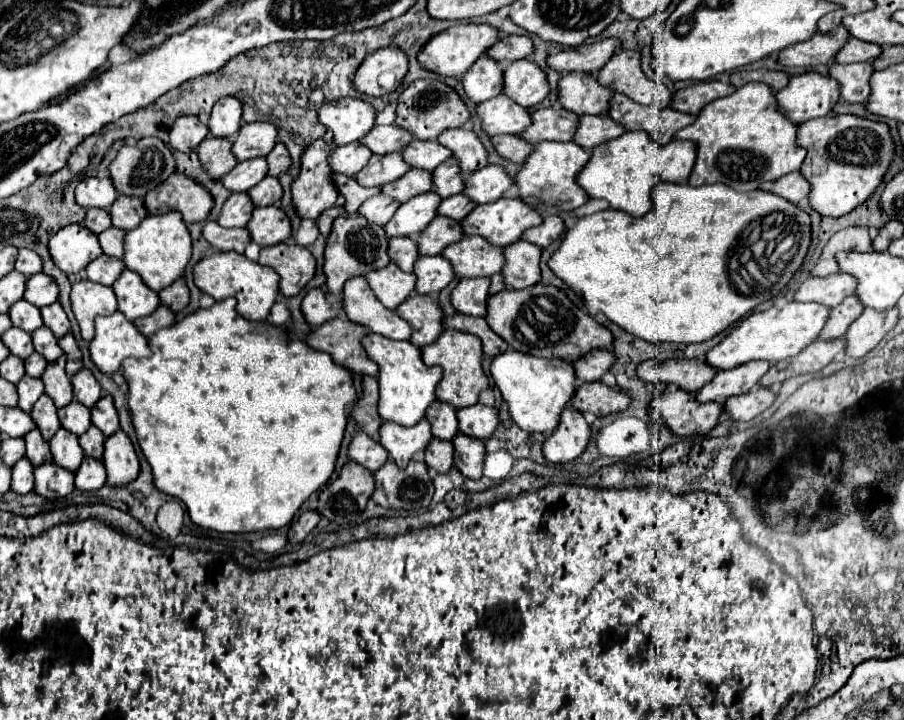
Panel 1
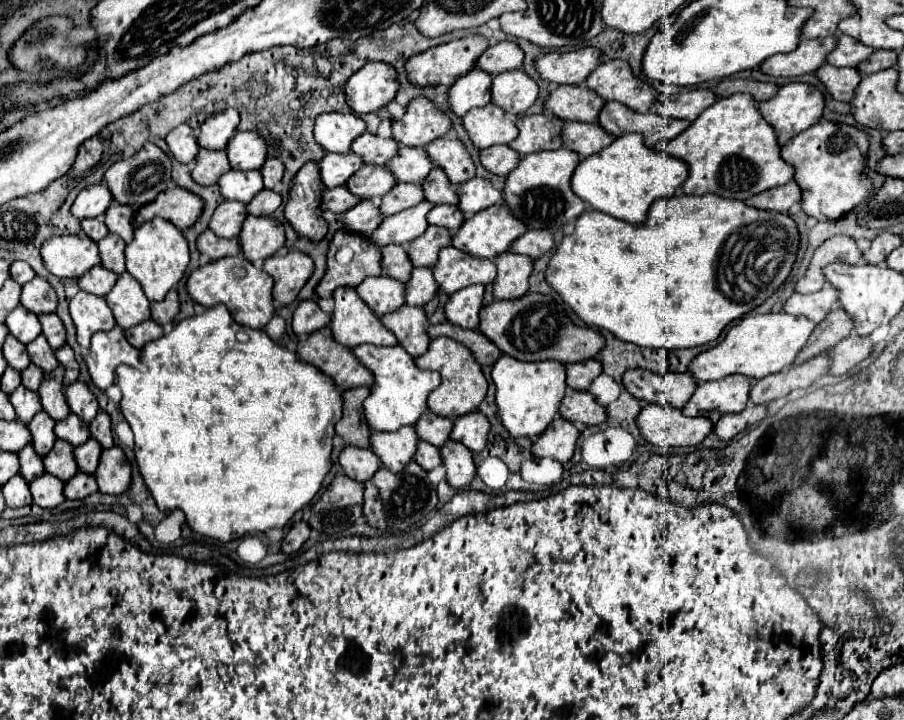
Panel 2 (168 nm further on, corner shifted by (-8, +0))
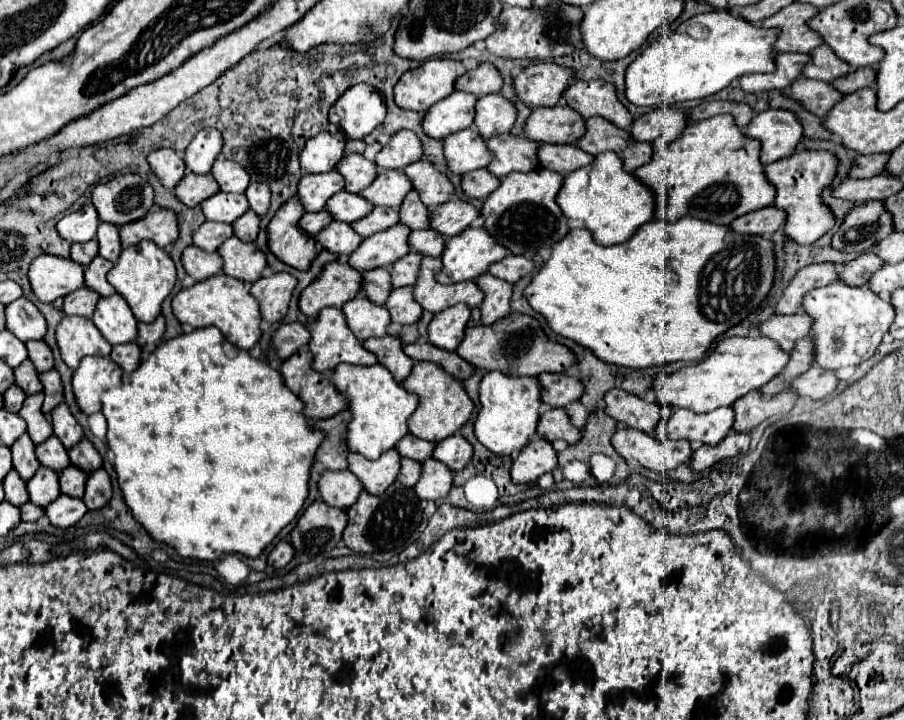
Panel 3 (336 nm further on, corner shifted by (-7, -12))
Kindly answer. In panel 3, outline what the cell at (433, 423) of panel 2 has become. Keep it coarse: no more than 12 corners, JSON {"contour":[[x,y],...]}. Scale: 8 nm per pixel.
{"contour":[[406,434],[398,446],[402,458],[424,462],[436,444]]}

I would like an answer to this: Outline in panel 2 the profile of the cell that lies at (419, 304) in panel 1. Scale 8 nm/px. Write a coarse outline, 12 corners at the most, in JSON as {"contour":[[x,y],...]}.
{"contour":[[403,304],[381,316],[413,358],[429,350],[427,314]]}

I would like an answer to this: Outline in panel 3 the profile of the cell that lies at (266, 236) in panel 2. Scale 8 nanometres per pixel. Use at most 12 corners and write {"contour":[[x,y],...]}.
{"contour":[[236,236],[216,252],[222,272],[242,282],[256,282],[266,258],[256,244]]}

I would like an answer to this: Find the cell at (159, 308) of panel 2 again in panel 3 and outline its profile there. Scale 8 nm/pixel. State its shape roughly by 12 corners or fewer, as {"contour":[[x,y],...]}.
{"contour":[[164,316],[138,324],[136,344],[142,356],[156,348],[164,334]]}

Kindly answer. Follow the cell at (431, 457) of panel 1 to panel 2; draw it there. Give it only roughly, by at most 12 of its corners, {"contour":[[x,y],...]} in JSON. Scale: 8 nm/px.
{"contour":[[419,442],[415,460],[425,470],[443,466],[439,448]]}

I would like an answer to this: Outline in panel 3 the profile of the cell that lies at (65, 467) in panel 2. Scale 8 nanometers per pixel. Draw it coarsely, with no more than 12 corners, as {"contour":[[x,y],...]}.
{"contour":[[40,468],[26,484],[30,502],[46,508],[60,496],[58,472]]}

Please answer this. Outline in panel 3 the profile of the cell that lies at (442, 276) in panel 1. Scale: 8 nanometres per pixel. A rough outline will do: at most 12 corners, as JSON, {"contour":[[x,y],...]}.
{"contour":[[396,288],[384,304],[394,324],[418,322],[422,308],[410,288]]}

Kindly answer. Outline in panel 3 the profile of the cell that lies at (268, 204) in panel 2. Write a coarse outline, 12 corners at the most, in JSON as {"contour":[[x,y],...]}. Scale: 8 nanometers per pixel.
{"contour":[[252,210],[232,222],[234,236],[254,242],[260,216]]}

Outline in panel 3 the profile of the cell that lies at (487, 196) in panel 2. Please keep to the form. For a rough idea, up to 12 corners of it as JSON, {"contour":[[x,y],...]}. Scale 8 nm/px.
{"contour":[[450,200],[430,212],[430,228],[450,238],[480,214]]}

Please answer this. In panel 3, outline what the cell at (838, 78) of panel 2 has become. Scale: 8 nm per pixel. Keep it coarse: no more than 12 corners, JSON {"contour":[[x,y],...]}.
{"contour":[[798,78],[784,94],[824,118],[842,98],[830,84]]}

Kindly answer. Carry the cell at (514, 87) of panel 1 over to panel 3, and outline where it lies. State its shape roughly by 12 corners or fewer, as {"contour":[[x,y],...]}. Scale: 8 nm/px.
{"contour":[[500,94],[476,100],[474,126],[484,140],[508,132],[514,106]]}

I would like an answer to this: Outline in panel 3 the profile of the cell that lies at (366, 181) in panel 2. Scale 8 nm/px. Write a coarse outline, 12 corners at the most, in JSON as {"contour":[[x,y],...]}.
{"contour":[[346,190],[326,202],[332,220],[348,224],[370,214],[370,202]]}

